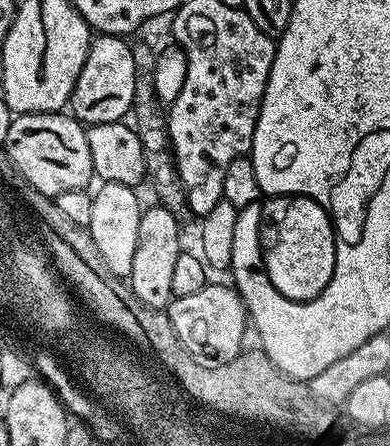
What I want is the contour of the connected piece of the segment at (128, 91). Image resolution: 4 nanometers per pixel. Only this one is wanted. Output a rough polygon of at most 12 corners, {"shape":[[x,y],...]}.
{"shape":[[116,34],[91,37],[68,110],[86,126],[131,113],[135,61]]}

